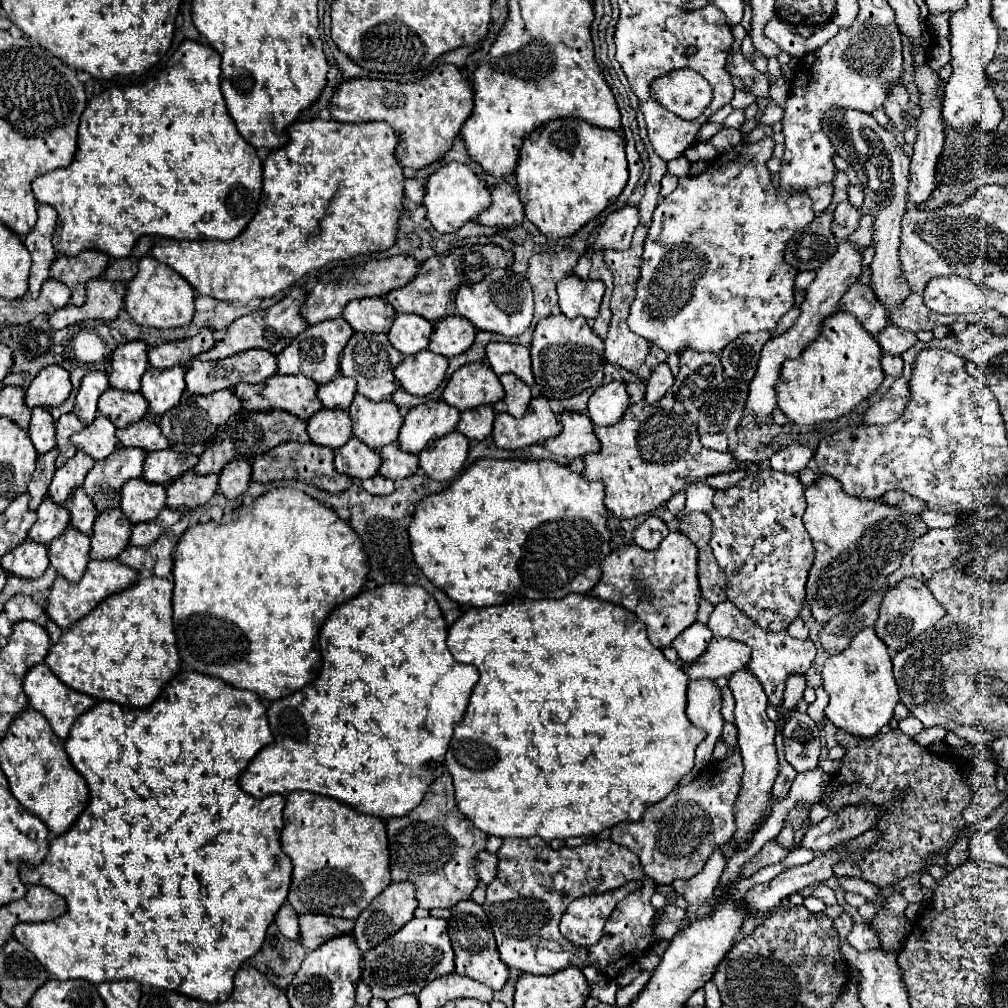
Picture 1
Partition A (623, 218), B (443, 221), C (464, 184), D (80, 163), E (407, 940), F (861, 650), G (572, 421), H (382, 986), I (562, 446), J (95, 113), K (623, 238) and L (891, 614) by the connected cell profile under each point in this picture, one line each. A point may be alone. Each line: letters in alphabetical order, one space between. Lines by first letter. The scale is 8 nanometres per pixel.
A K
B C
D J
E H
F
G I
L

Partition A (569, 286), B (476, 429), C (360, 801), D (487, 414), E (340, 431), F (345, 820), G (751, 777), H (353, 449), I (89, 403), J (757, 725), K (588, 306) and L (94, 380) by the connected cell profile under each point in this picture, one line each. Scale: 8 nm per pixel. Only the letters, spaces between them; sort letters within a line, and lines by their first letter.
A K
B D
C
E
F
G J
H
I L

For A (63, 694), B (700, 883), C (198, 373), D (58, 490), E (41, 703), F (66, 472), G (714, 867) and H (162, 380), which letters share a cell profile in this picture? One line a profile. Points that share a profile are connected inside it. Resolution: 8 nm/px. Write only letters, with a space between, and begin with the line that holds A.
A E
B G
C
D F
H

